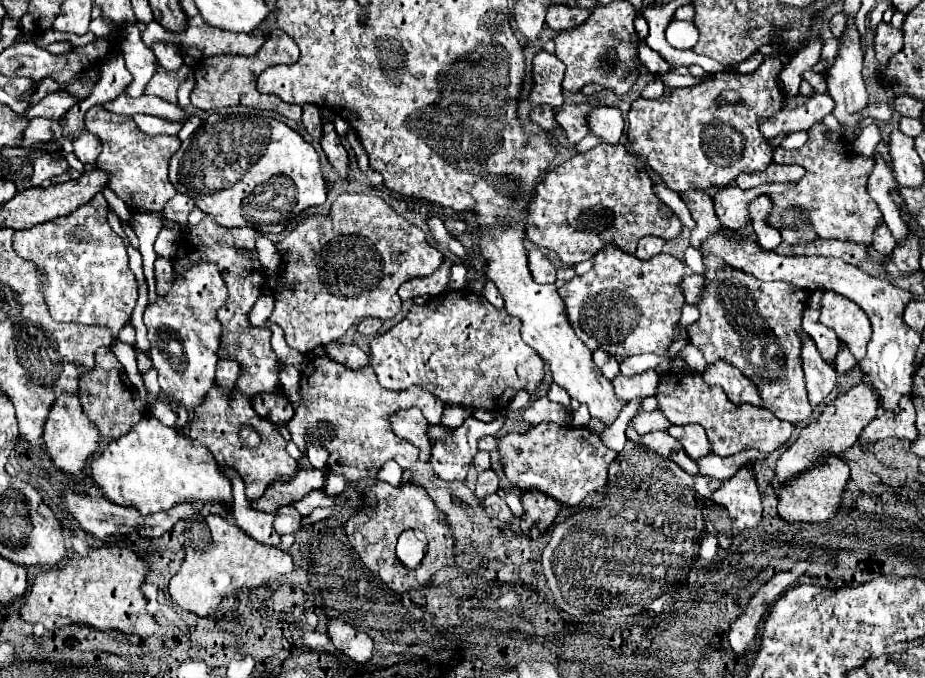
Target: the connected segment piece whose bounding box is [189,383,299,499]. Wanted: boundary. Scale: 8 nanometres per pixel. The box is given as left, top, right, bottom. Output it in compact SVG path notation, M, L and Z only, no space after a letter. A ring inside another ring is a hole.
M215 383L209 389L209 393L205 395L203 403L199 407L195 407L195 417L189 421L189 425L191 425L191 433L189 433L191 439L203 443L213 453L217 463L231 465L239 471L239 475L243 477L245 487L247 487L247 499L259 499L269 483L279 481L279 479L291 481L295 477L295 471L299 471L297 461L293 457L289 457L285 451L285 439L279 435L279 431L269 421L255 415L253 407L251 407L251 399L247 399L241 391L233 391L227 395ZM241 425L253 425L261 433L263 443L255 449L243 447L237 437Z

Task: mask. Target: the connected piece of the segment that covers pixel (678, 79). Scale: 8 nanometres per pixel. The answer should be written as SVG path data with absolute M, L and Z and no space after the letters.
M669 71L665 75L661 77L663 79L663 83L665 83L665 87L675 87L675 88L681 88L681 87L688 87L688 86L694 86L697 84L701 84L705 81L705 79L709 79L711 77L711 73L705 73L703 77L697 78L693 77L692 75L680 75L676 71Z

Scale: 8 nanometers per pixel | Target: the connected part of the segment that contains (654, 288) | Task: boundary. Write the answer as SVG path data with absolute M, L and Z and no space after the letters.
M607 243L593 255L593 269L565 283L559 295L567 303L577 337L591 351L603 347L619 363L639 353L665 355L673 341L673 325L681 315L679 281L685 271L685 265L673 255L659 253L643 261L623 253L615 243Z

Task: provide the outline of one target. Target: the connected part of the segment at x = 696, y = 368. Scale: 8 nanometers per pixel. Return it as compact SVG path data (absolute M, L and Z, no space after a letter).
M687 344L682 350L680 350L678 356L687 361L691 371L699 374L701 374L701 371L704 371L705 367L708 365L701 351L691 344Z

